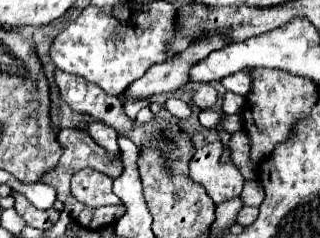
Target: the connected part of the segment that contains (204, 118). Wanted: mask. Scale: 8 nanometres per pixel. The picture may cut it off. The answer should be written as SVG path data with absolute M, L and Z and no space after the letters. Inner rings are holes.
M202 110L200 112L200 124L206 128L216 128L216 124L220 122L220 112L216 110Z

